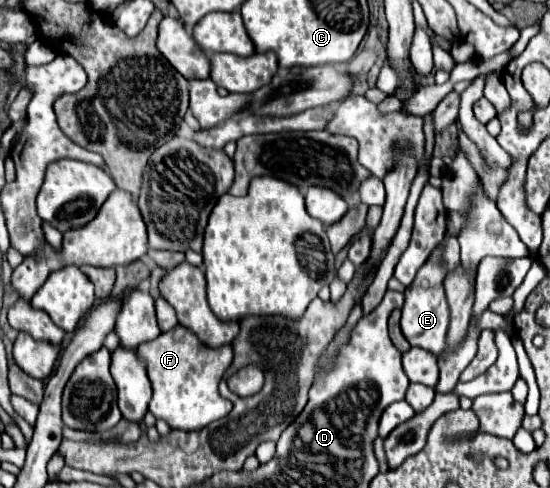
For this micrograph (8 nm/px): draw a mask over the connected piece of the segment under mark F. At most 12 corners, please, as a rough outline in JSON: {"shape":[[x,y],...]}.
{"shape":[[194,331],[142,343],[148,409],[198,431],[230,413],[218,383],[232,345]]}

